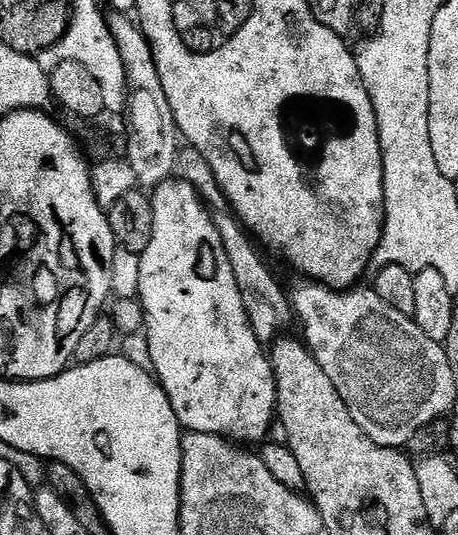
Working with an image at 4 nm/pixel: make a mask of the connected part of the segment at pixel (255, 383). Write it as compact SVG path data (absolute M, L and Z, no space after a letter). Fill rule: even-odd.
M180 176L167 179L163 184L152 187L153 215L155 216L155 228L151 232L151 244L147 244L147 252L140 254L141 267L139 268L138 295L141 306L145 310L144 336L150 344L151 359L154 364L151 367L166 396L171 400L171 408L186 431L194 434L219 434L237 444L249 444L245 442L261 442L269 434L269 429L275 426L277 412L277 381L273 378L273 367L268 357L261 358L263 344L255 336L251 328L251 320L243 308L243 296L239 292L239 284L236 283L235 273L232 272L231 260L227 258L227 252L223 246L223 240L217 230L214 216L205 211L201 198L195 187L189 182L184 182Z

